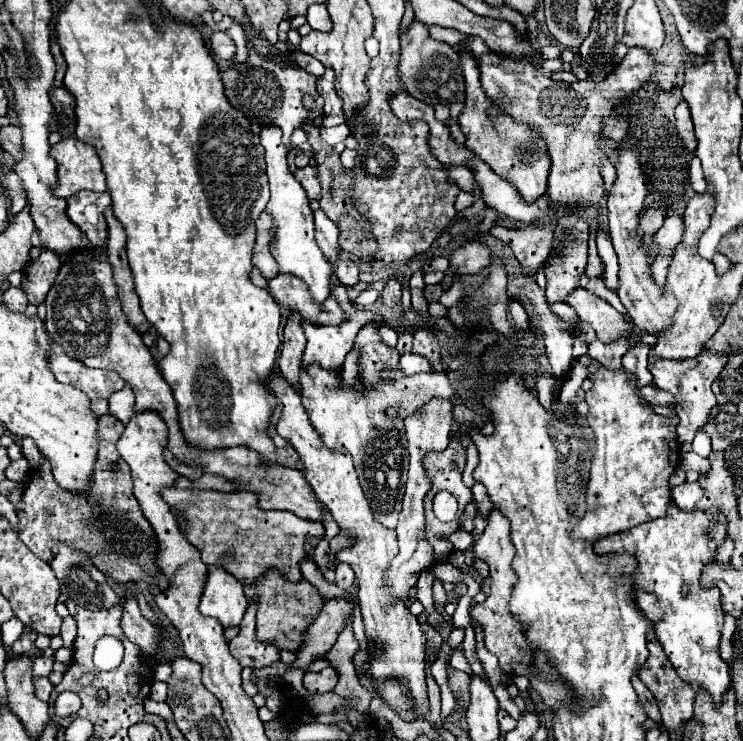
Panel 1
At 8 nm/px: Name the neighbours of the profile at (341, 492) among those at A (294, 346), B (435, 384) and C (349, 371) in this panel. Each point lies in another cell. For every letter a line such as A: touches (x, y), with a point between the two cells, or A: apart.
A: touches (287, 381)
B: touches (352, 463)
C: apart

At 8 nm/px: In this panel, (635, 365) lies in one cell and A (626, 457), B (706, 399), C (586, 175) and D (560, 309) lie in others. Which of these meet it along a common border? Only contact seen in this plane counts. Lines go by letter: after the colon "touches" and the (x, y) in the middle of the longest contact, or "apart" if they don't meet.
A: touches (632, 376)
B: touches (647, 360)
C: apart
D: apart

